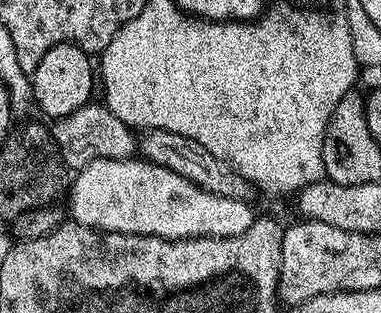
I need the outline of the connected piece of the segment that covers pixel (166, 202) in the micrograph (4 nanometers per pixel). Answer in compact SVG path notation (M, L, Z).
M136 156L96 158L90 164L79 167L77 174L80 175L73 180L72 191L68 194L68 204L72 208L71 221L77 226L102 230L105 234L145 234L169 238L171 242L179 238L225 238L246 232L246 228L250 228L258 217L257 211L252 211L248 202L205 192L198 188L198 184L186 180L186 176L178 176L178 172L170 172L170 168Z

